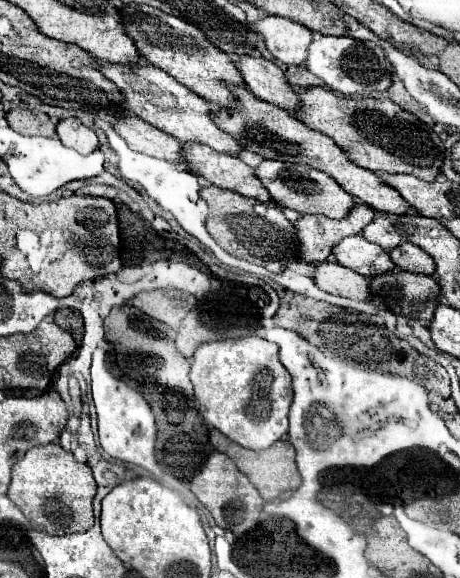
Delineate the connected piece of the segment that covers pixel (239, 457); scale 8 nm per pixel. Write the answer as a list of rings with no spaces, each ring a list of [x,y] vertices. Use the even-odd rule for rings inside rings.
[[[210,430],[210,442],[212,442],[212,446],[218,452],[224,452],[226,456],[230,456],[234,460],[234,464],[238,466],[238,470],[242,470],[242,474],[248,476],[248,480],[256,486],[256,490],[260,492],[260,496],[266,502],[278,498],[282,492],[296,490],[300,486],[300,472],[298,472],[296,462],[294,462],[294,446],[288,440],[278,440],[270,448],[266,448],[262,452],[254,452],[254,450],[248,450],[248,448],[238,446],[230,438],[226,438],[222,432]]]

